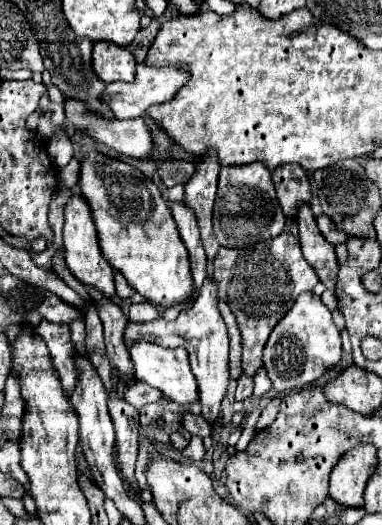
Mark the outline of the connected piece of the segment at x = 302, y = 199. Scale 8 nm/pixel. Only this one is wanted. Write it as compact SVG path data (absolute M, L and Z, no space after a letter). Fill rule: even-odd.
M279 165L279 169L273 171L273 183L283 213L289 217L295 217L297 207L311 199L307 171L299 169L299 165Z

